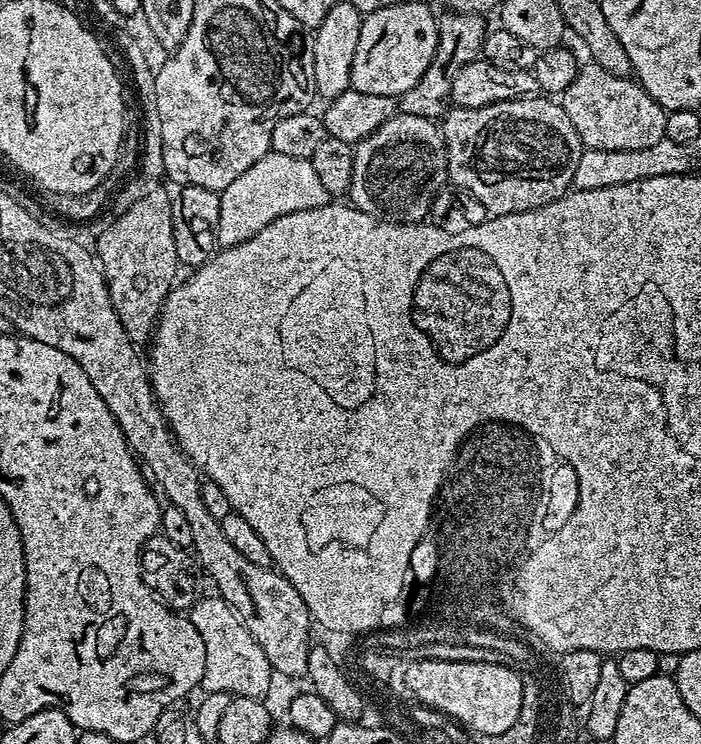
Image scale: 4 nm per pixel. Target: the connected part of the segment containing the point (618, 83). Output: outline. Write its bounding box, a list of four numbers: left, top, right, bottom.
[562,62,668,150]

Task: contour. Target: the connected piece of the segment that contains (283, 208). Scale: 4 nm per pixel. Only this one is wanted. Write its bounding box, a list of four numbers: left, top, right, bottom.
[216,151,329,249]

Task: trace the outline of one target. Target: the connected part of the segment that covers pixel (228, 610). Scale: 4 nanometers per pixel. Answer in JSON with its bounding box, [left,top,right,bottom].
[186,594,274,700]

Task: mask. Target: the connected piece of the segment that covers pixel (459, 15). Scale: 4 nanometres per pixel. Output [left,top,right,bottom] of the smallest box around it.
[398,11,486,120]

